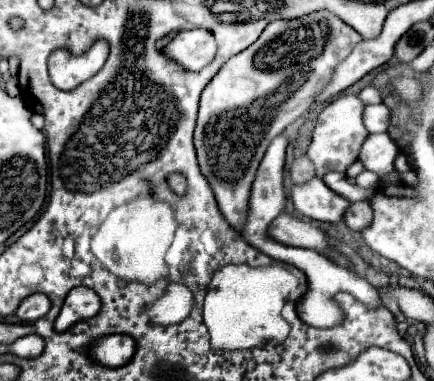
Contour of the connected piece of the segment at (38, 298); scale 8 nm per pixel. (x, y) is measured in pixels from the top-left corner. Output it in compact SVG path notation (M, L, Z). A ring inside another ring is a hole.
M30 294L22 300L22 304L16 310L16 318L24 322L36 322L50 310L50 300L44 294Z

